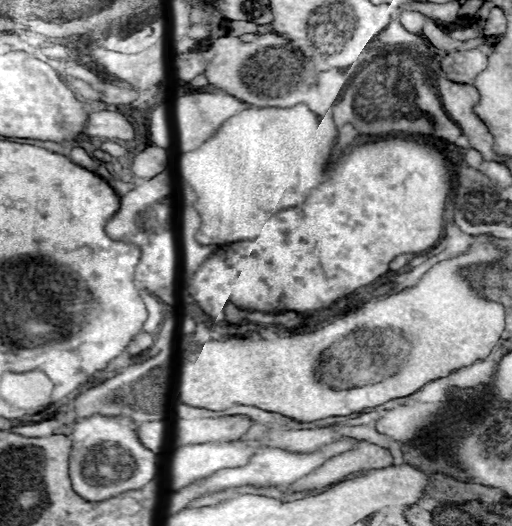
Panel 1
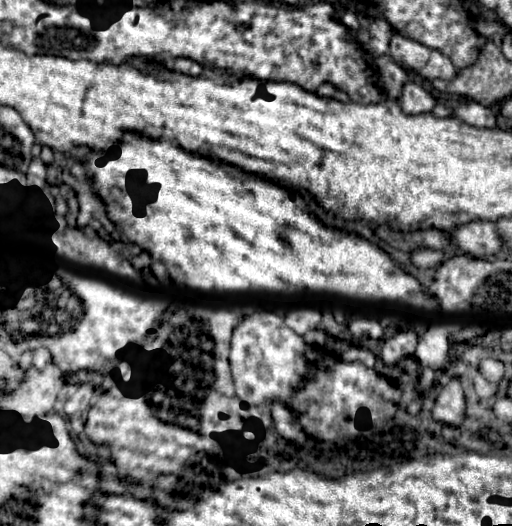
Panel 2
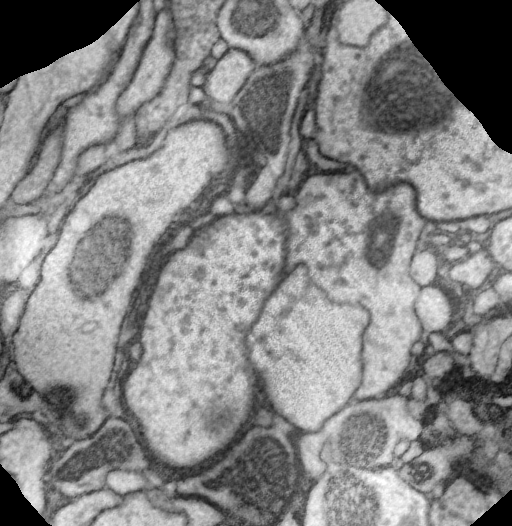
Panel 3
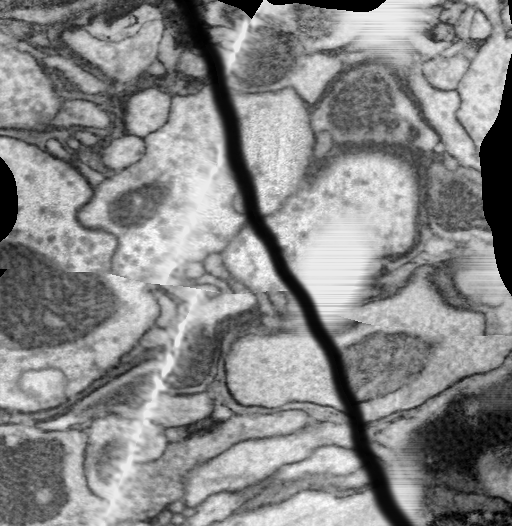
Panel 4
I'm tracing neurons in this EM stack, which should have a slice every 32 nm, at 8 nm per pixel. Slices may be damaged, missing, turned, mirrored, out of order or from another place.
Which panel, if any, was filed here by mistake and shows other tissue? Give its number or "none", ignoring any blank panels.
2

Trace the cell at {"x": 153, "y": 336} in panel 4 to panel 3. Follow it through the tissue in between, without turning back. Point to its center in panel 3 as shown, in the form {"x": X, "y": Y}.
{"x": 306, "y": 129}

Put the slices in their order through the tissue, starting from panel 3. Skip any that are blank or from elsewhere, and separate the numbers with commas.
3, 1, 4

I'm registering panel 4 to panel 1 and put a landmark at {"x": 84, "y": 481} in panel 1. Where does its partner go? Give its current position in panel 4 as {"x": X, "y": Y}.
{"x": 100, "y": 478}

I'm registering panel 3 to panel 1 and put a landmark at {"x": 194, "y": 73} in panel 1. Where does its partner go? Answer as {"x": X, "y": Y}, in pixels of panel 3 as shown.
{"x": 415, "y": 390}

